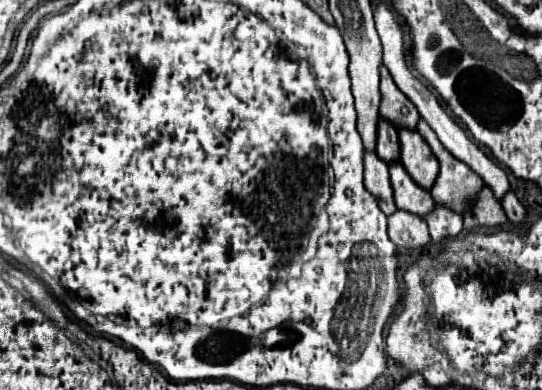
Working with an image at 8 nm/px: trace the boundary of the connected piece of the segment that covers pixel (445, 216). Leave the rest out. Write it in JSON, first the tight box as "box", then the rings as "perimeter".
{"box":[425,206,463,244],"perimeter":[[[435,206],[435,210],[425,218],[425,222],[435,244],[441,244],[445,238],[457,236],[463,230],[463,218],[445,206]]]}

